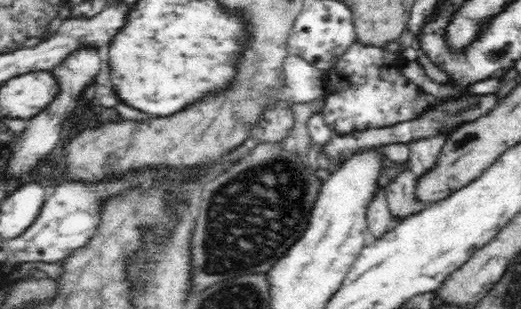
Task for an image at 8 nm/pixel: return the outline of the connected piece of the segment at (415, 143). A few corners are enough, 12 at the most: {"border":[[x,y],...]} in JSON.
{"border":[[451,132],[407,143],[410,171],[418,178],[436,164]]}

